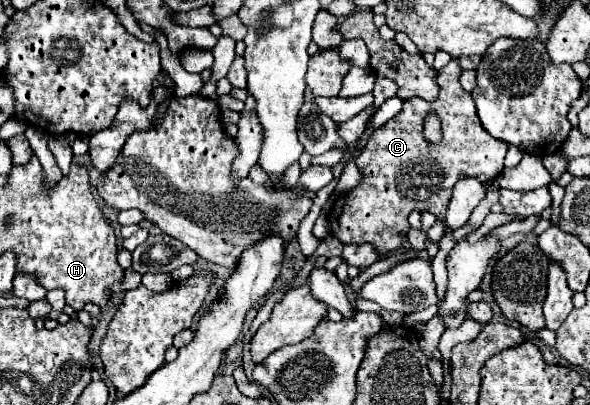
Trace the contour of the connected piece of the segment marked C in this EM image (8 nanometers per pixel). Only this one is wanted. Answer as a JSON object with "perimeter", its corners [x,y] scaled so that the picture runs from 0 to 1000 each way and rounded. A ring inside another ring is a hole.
{"perimeter":[[[763,148],[739,183],[746,232],[736,252],[695,242],[661,301],[637,316],[624,341],[620,365],[603,390],[614,430],[610,454],[580,479],[556,528],[563,578],[573,593],[583,602],[631,602],[641,627],[675,617],[681,612],[678,583],[695,568],[692,528],[698,519],[732,523],[742,543],[753,543],[756,558],[759,499],[776,444],[800,435],[824,454],[851,425],[861,356],[831,341],[817,316],[800,237],[780,212],[780,183],[780,153]],[[729,277],[739,277],[749,301],[753,341],[746,356],[729,356],[715,336],[719,291]]]}

